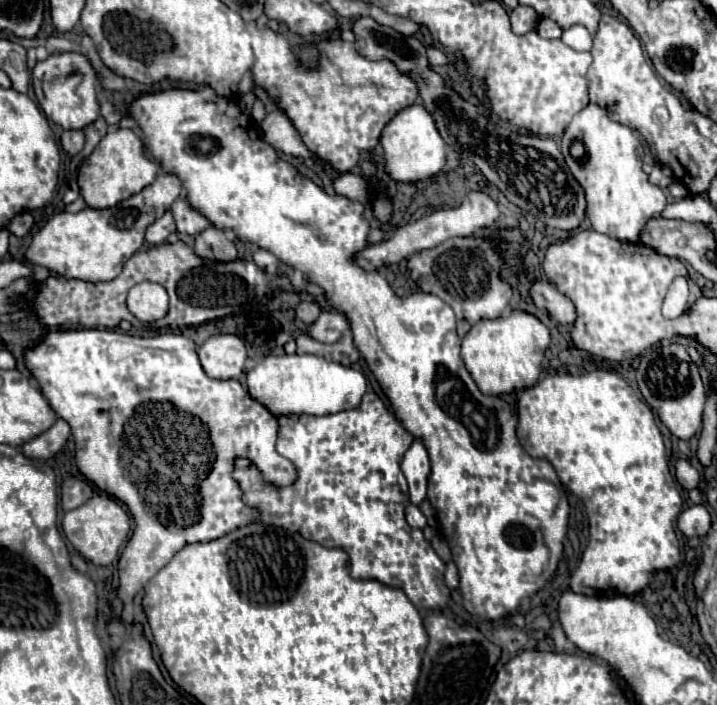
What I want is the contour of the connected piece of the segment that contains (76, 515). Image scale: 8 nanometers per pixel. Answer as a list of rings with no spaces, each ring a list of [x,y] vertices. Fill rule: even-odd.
[[[97,493],[85,505],[65,513],[63,531],[65,531],[67,539],[71,541],[71,545],[85,559],[93,561],[95,565],[111,565],[115,559],[119,559],[119,549],[129,537],[131,519],[117,499],[113,499],[111,495],[105,495],[105,493]]]

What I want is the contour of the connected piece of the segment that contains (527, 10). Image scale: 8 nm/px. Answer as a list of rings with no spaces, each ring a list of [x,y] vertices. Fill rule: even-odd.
[[[517,5],[509,13],[509,19],[511,19],[511,29],[517,35],[525,35],[525,33],[533,31],[539,23],[539,15],[531,7],[525,7],[525,5]]]

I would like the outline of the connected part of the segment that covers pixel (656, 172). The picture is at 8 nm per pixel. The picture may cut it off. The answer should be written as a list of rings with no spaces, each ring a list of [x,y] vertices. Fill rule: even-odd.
[[[655,165],[653,171],[649,173],[649,183],[651,183],[651,185],[657,185],[657,187],[661,187],[661,189],[665,189],[671,181],[673,181],[673,175],[671,175],[671,171],[669,171],[667,167],[663,167],[663,165]]]

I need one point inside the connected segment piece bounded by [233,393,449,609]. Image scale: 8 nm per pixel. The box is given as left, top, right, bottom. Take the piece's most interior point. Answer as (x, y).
(350, 494)

